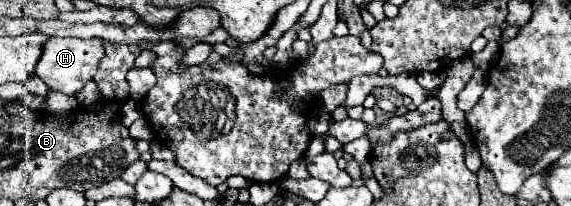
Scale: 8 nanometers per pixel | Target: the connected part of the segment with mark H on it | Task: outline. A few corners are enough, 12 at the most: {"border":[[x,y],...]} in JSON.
{"border":[[50,36],[36,74],[74,96],[94,78],[102,40]]}

